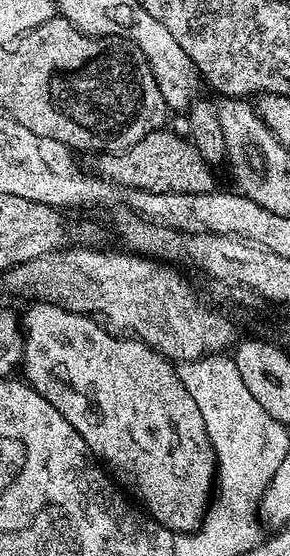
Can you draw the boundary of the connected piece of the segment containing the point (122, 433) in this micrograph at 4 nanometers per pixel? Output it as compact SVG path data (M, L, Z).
M35 301L27 306L30 307L26 310L26 318L24 314L24 341L20 363L21 373L26 373L24 375L26 385L33 388L40 396L44 396L44 400L48 400L48 404L52 404L52 408L60 411L64 420L68 420L68 424L72 424L72 428L80 432L84 444L88 444L95 459L100 460L101 465L109 471L119 487L125 488L137 499L141 509L145 510L150 517L155 518L161 526L166 526L178 534L188 534L197 530L202 525L202 518L212 501L212 491L216 486L216 463L210 437L204 428L204 416L200 416L200 408L196 408L196 400L188 396L188 388L184 388L175 363L165 358L163 354L158 354L150 346L145 346L137 338L119 336L111 332L99 319L91 315L66 310L63 306L54 305L53 302Z

